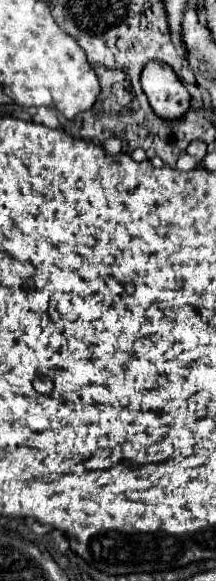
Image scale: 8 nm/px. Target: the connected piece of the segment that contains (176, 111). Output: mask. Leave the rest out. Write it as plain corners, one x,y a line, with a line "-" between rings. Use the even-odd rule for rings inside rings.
148,63
142,71
142,89
154,113
166,121
176,121
190,109
190,93
168,65

